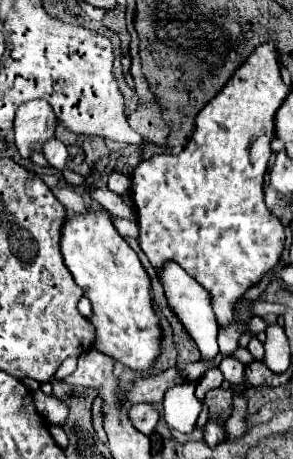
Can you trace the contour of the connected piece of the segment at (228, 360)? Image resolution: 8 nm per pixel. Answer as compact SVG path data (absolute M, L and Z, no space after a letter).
M224 357L224 359L220 361L218 369L224 373L224 379L230 381L232 385L242 383L242 379L244 379L244 363L240 363L240 361L234 359L234 357Z

